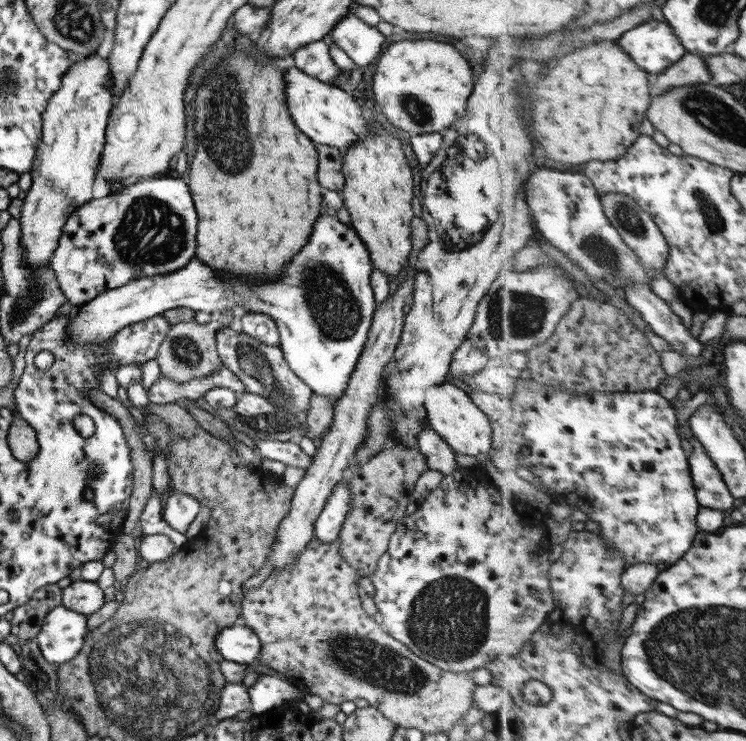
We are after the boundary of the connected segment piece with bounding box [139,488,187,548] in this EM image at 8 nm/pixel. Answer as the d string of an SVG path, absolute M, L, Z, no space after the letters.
M152 488L151 496L139 514L139 526L141 526L141 532L144 535L163 534L163 536L167 536L177 548L187 540L184 533L173 530L163 519L159 494L155 492L155 488Z

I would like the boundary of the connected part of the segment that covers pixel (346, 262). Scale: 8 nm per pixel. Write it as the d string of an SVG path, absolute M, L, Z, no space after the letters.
M324 209L313 222L313 230L311 230L307 246L301 248L301 252L297 252L297 256L293 256L293 262L289 262L287 266L289 268L283 272L283 278L279 278L277 282L249 286L248 281L245 281L247 284L245 282L221 282L221 278L217 278L213 270L209 270L207 266L201 266L201 262L197 260L191 260L181 270L156 276L143 276L89 299L89 302L83 303L77 309L73 317L69 317L65 334L73 344L83 344L83 346L95 344L99 348L101 344L109 342L113 334L117 334L121 328L161 315L169 309L186 308L193 312L213 314L232 310L239 305L245 312L265 313L275 321L278 347L281 349L289 370L300 378L312 393L317 396L325 396L329 398L331 404L334 404L335 400L343 394L349 382L349 376L357 364L357 358L367 340L367 332L376 307L370 285L371 264L367 249L352 227L337 220L331 210Z

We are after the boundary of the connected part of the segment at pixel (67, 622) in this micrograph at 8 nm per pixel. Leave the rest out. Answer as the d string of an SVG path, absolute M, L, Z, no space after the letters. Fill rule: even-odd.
M59 605L44 616L35 642L46 662L60 665L77 655L86 636L86 615Z

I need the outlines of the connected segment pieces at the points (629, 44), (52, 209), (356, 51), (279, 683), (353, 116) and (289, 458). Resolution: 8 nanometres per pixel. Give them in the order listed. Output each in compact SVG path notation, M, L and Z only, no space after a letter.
M651 18L625 32L619 42L629 54L633 54L633 58L637 58L637 62L657 75L688 53L666 20L659 22Z
M97 51L89 56L83 57L82 60L79 60L71 66L69 70L63 74L61 78L61 86L55 94L51 94L47 104L45 104L45 110L41 114L41 141L37 146L35 157L31 166L30 171L28 172L31 186L26 190L25 198L23 198L21 204L21 214L19 214L18 226L20 227L21 233L19 233L19 246L23 248L23 253L21 253L21 263L27 269L43 269L49 265L49 258L51 258L51 252L55 250L57 246L57 240L59 240L59 234L61 234L61 228L65 224L65 220L73 213L73 210L78 210L79 206L85 205L89 200L92 200L92 190L93 182L98 172L98 165L100 162L100 157L102 156L102 151L105 143L105 130L107 118L109 116L109 111L113 106L113 101L115 100L113 95L113 90L111 90L111 78L109 72L109 64L107 64L107 58L102 58L98 56Z
M353 12L341 17L328 34L357 67L363 67L375 60L383 47L381 32L361 21Z
M260 675L258 680L245 690L249 697L250 712L254 716L278 709L289 699L301 700L303 698L303 692L285 676L281 679L276 675Z
M297 67L284 69L285 104L291 122L305 134L313 144L331 146L344 153L357 140L366 138L370 132L370 124L361 116L361 110L355 99L348 93L331 84L325 84L301 72Z
M253 440L256 445L254 452L263 459L274 460L289 466L296 466L305 471L311 464L311 457L308 456L297 445L297 440Z

